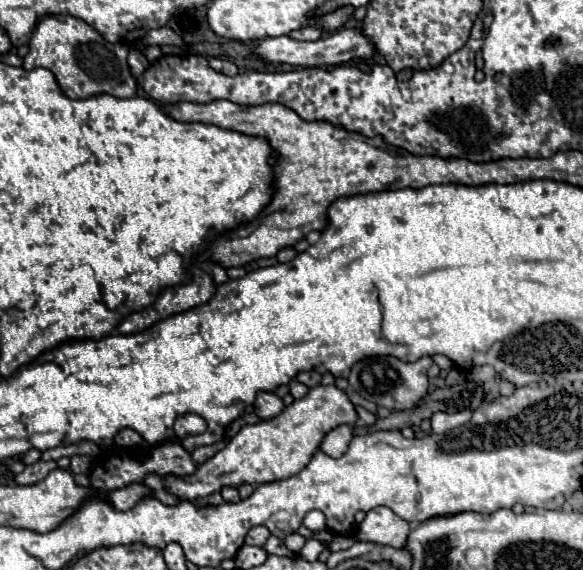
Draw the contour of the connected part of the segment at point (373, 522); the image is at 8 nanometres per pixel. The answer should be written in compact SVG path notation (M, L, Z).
M376 506L366 512L366 518L358 524L358 540L376 542L382 546L404 548L410 534L410 524L396 516L386 506Z

